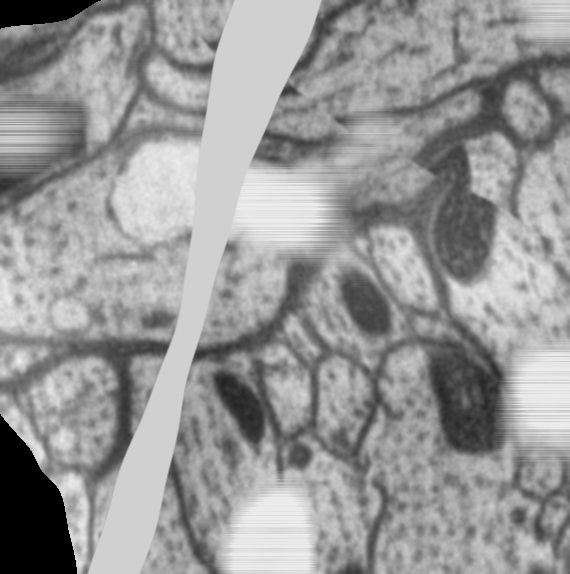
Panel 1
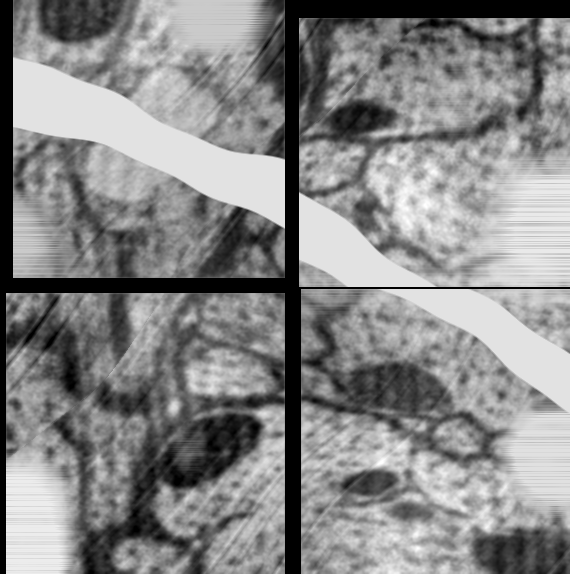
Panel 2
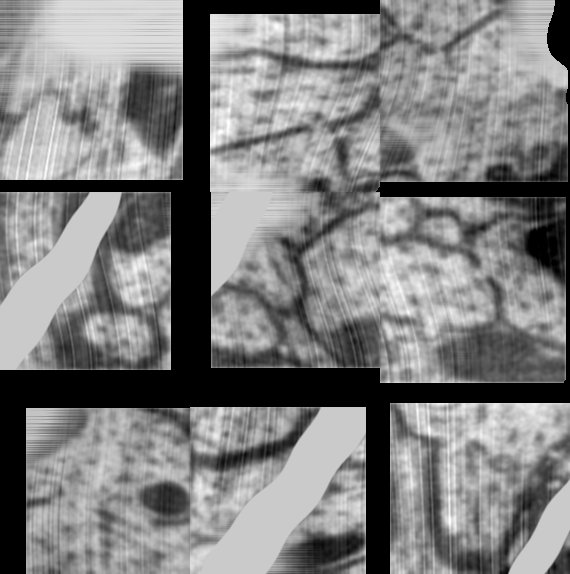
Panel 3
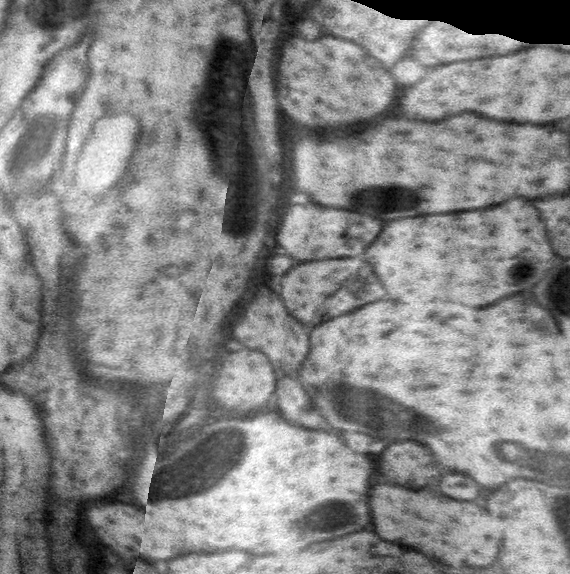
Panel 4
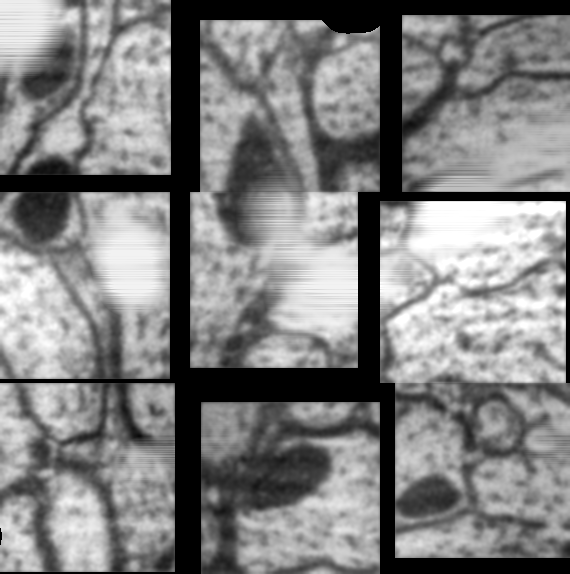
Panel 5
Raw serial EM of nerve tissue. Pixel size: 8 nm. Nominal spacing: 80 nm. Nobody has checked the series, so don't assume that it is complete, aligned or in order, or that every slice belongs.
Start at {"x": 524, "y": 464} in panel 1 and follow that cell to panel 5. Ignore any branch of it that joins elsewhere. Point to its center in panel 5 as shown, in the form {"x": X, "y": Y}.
{"x": 494, "y": 425}

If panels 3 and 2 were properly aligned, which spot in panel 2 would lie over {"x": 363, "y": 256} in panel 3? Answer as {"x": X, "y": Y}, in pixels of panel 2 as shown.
{"x": 403, "y": 323}

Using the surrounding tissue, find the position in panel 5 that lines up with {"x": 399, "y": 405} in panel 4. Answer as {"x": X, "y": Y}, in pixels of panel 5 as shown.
{"x": 464, "y": 382}

